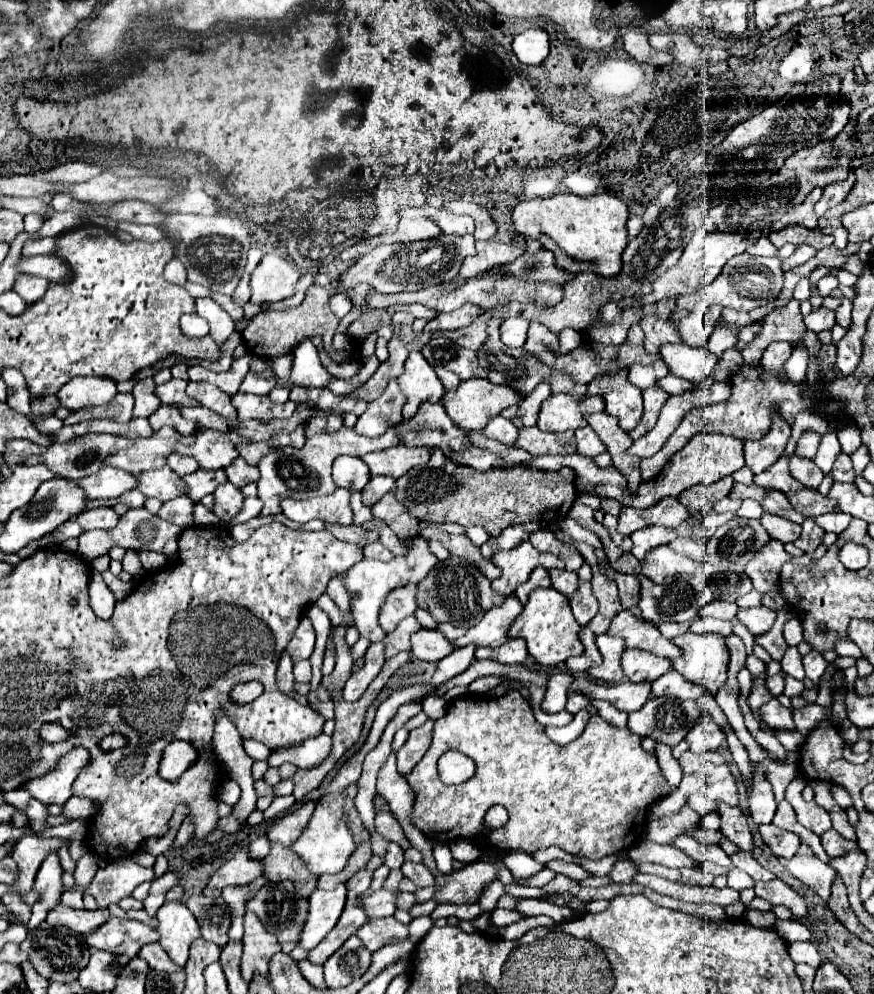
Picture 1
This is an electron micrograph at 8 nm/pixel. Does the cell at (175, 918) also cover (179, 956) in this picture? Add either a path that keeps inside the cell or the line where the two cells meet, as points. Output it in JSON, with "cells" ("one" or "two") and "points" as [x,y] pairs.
{"cells":"one","points":[[176,936]]}

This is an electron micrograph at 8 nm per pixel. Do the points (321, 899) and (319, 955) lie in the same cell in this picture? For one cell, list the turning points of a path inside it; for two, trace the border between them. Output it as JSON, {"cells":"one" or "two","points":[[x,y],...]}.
{"cells":"two","points":[[309,953],[318,947],[318,944],[330,933],[330,930],[334,929],[340,918]]}

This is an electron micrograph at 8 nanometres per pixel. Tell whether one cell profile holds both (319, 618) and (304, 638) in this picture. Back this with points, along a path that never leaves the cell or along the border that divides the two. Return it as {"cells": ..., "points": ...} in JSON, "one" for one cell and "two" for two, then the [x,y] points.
{"cells":"two","points":[[306,614],[308,615],[308,618],[310,618],[310,620],[312,621],[315,630],[315,648],[313,654],[310,656],[310,659]]}

